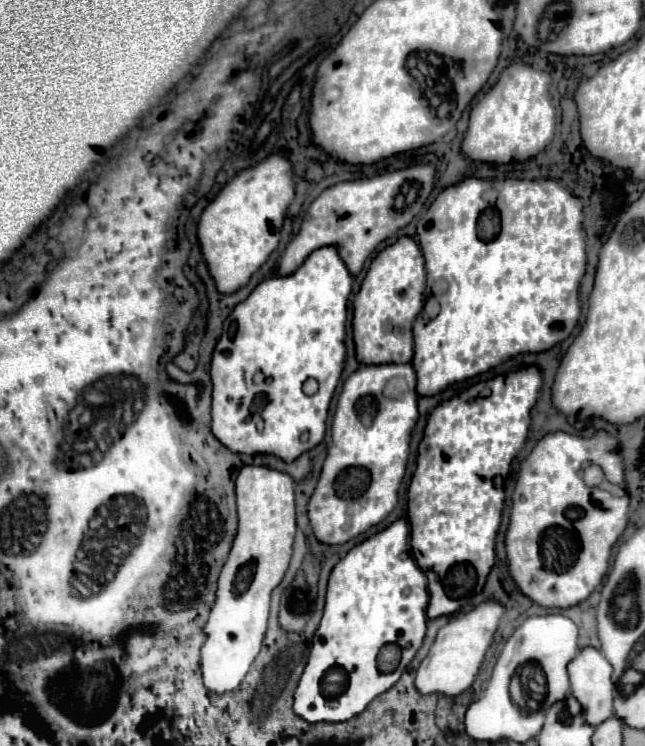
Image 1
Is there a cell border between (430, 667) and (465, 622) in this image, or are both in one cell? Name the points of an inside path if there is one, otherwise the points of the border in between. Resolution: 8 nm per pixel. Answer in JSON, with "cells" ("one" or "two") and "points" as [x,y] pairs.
{"cells":"one","points":[[457,653]]}

